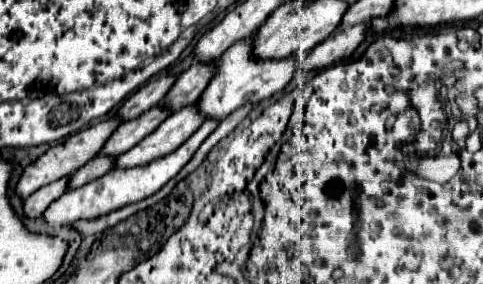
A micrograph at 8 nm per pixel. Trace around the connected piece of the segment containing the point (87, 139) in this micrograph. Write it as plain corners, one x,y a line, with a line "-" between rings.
112,116
112,118
108,118
108,120
102,120
102,122
98,122
98,124
90,126
90,128
84,128
84,130
72,134
72,136
70,136
68,140
64,140
62,144
50,148
44,156
40,156
40,160
36,160
34,164
30,164
30,166
24,170
22,178
20,178
18,184
16,184
16,192
18,192
22,198
28,198
28,196
30,196
32,192
36,192
38,188
42,188
42,186
46,186
46,184
50,184
50,182
54,182
54,180
58,180
58,178
62,178
62,176
70,176
72,172
76,172
78,168
82,168
88,160
92,160
94,156
98,156
98,152
100,152
100,150
104,148
104,144
106,144
106,140
112,136
112,132
114,132
120,124
122,124
122,120
120,120
118,116

